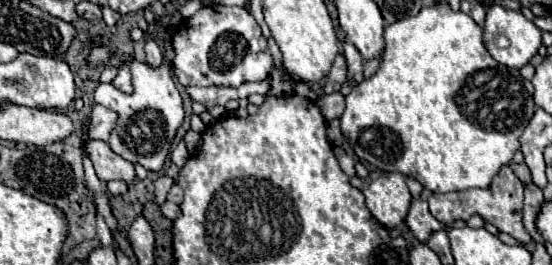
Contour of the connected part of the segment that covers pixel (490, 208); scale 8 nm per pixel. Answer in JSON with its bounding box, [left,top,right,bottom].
[428,166,524,240]

